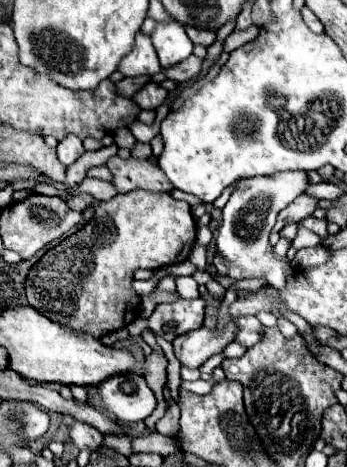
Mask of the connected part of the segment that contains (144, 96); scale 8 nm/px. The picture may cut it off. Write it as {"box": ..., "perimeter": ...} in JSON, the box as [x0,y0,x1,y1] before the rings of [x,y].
{"box":[132,83,168,109],"perimeter":[[[146,83],[140,91],[136,91],[132,95],[132,99],[140,109],[156,109],[158,105],[164,103],[166,95],[168,95],[168,91],[162,89],[158,83]]]}

